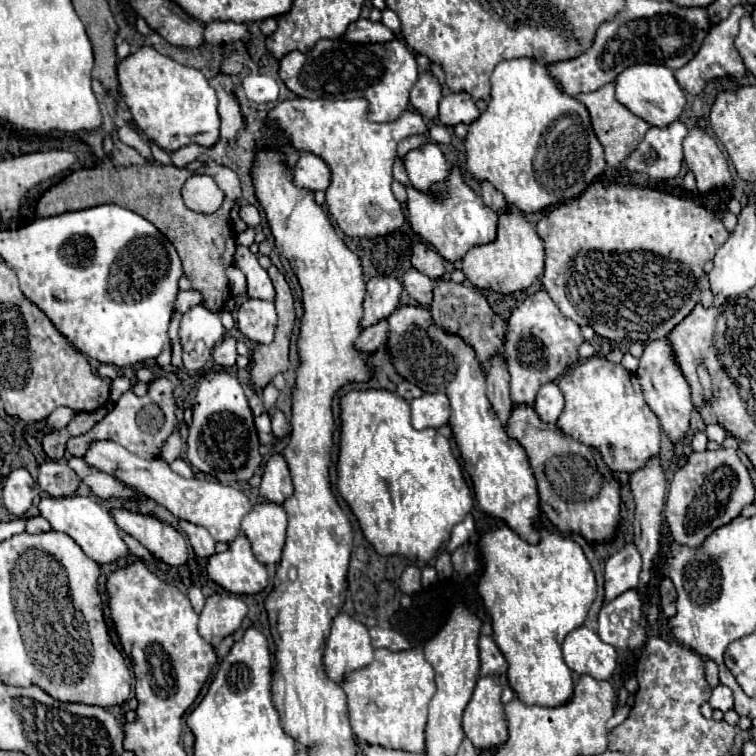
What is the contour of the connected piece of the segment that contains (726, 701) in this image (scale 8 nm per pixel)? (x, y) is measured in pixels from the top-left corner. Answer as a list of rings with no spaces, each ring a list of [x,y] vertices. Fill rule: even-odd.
[[[718,684],[718,686],[712,690],[712,696],[710,696],[708,704],[710,704],[714,710],[722,710],[722,712],[732,710],[732,708],[734,708],[734,702],[732,702],[732,692],[730,692],[730,688]]]

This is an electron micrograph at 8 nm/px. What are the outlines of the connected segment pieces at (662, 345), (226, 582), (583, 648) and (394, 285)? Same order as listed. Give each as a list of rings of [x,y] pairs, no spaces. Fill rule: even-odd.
[[[668,338],[654,340],[654,342],[648,342],[644,346],[644,354],[640,358],[636,378],[642,386],[642,392],[644,392],[644,398],[646,398],[648,406],[658,416],[658,420],[660,420],[664,432],[668,434],[668,438],[672,442],[682,438],[688,432],[694,402],[692,402],[692,394],[690,394],[690,384],[686,382],[686,378],[682,376],[682,370],[678,368],[678,364],[674,360],[674,350],[672,350],[672,344],[670,344]]]
[[[238,534],[226,552],[208,558],[208,576],[232,594],[258,594],[268,584],[266,568],[254,558],[244,534]]]
[[[586,626],[572,630],[564,638],[562,652],[564,662],[572,672],[588,674],[596,680],[610,680],[618,666],[616,648],[602,642],[598,634]]]
[[[374,276],[368,280],[368,296],[364,300],[362,328],[390,316],[400,306],[402,284],[392,276]]]

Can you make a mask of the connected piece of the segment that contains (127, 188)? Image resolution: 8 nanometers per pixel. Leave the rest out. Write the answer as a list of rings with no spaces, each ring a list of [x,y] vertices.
[[[210,162],[210,176],[226,194],[222,208],[214,214],[198,214],[186,208],[182,200],[182,184],[196,172],[176,166],[160,166],[160,164],[144,164],[144,166],[128,166],[128,168],[82,168],[74,170],[70,176],[50,186],[36,204],[36,216],[56,216],[70,210],[84,210],[98,204],[122,204],[122,208],[130,208],[140,216],[146,216],[178,250],[184,274],[190,278],[192,288],[204,294],[204,306],[208,310],[220,310],[230,298],[230,286],[226,268],[234,264],[234,246],[236,238],[228,226],[228,212],[236,206],[242,196],[238,176],[220,164]]]

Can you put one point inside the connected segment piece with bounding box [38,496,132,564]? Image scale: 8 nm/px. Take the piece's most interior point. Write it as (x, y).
(83, 519)

